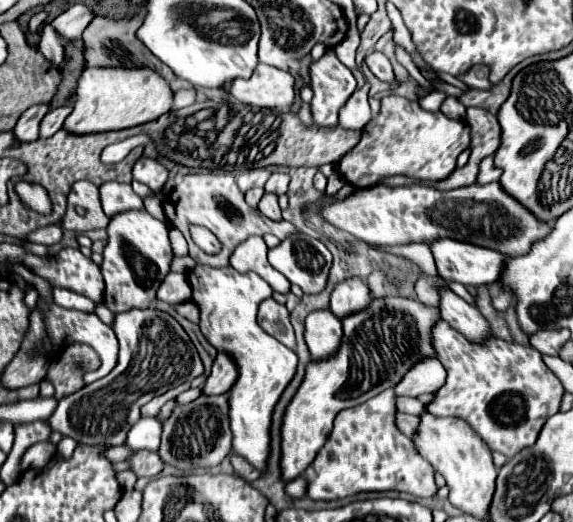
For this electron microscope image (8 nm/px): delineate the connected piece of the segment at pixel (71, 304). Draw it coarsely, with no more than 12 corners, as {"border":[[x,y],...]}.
{"border":[[55,288],[53,300],[61,308],[94,312],[87,296]]}

